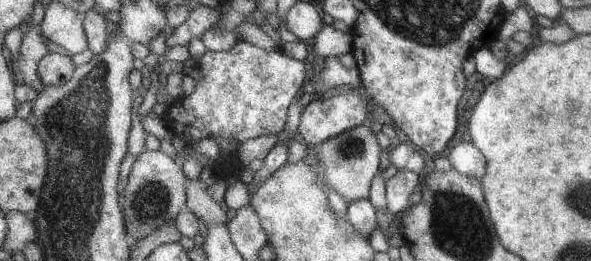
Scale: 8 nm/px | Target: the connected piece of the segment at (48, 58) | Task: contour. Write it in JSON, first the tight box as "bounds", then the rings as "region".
{"bounds":[37,51,76,86],"region":[[[49,51],[39,60],[37,74],[45,86],[63,86],[74,74],[76,66],[71,57]]]}

